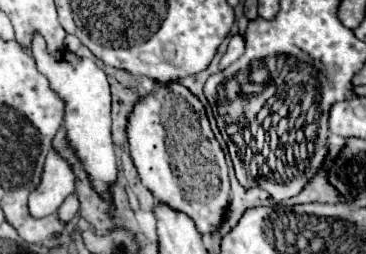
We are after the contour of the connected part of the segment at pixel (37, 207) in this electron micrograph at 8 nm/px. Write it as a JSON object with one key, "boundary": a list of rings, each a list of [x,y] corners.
{"boundary":[[[56,149],[48,153],[42,181],[38,189],[30,195],[30,213],[32,217],[44,217],[50,213],[56,213],[62,201],[74,191],[76,187],[76,175],[72,165],[58,155]]]}

